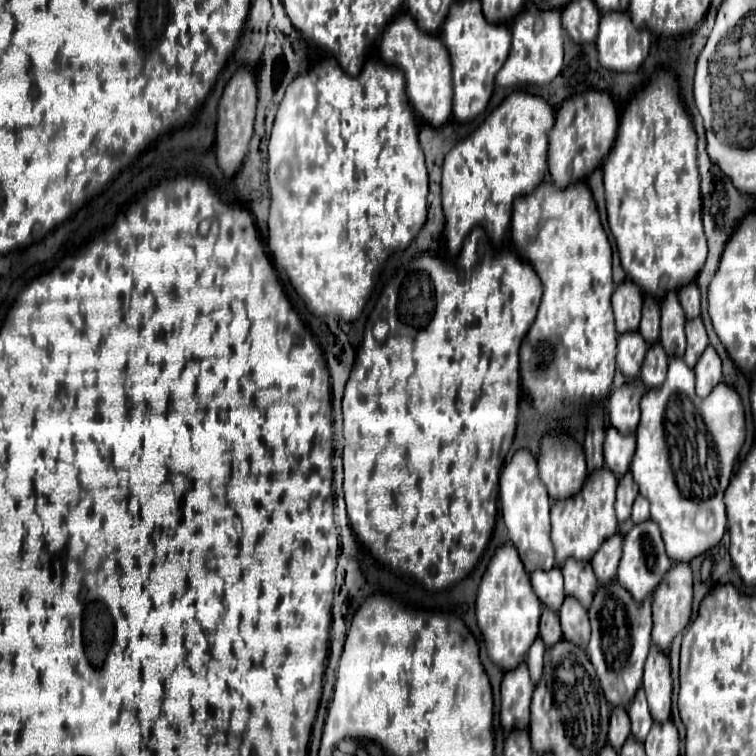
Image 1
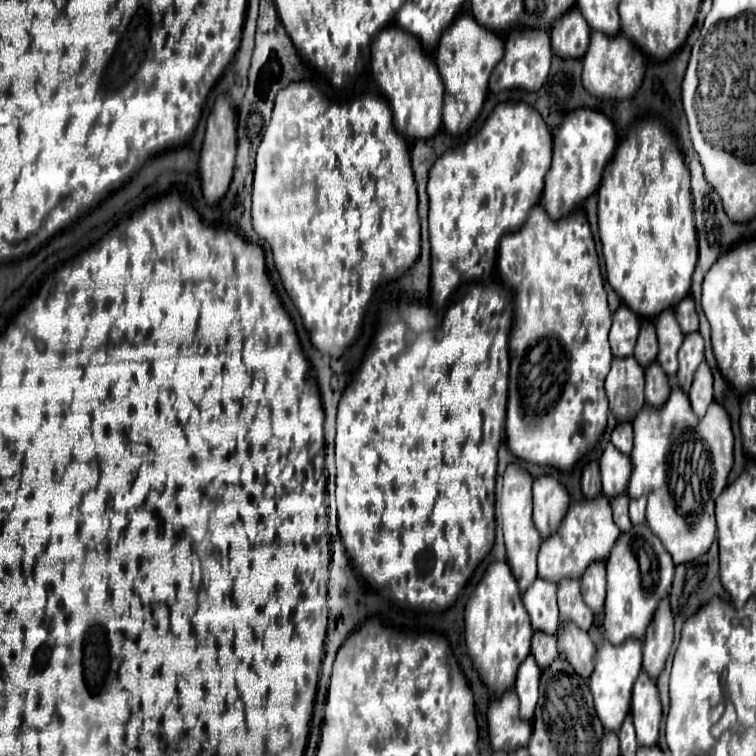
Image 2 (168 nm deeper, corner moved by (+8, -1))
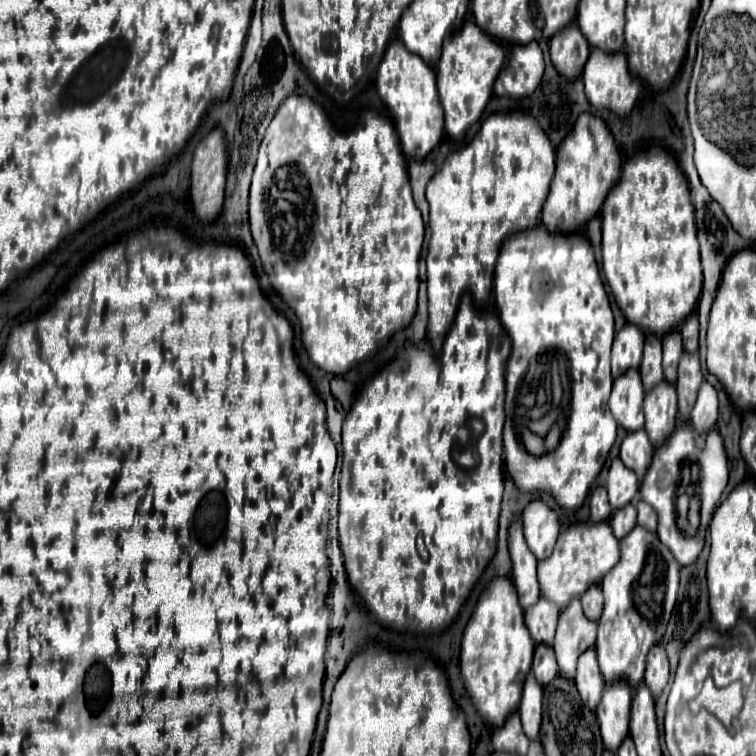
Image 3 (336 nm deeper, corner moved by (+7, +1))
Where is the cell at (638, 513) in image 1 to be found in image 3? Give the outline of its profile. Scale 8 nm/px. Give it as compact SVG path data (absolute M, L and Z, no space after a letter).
M642 500L636 502L636 510L638 510L638 524L640 526L646 526L646 530L650 532L656 532L658 528L658 516L654 512L654 508Z

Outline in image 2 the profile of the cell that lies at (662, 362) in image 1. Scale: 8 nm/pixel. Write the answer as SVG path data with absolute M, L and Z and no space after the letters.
M653 362L645 368L645 402L653 406L661 406L671 390L669 376L663 372L663 368Z

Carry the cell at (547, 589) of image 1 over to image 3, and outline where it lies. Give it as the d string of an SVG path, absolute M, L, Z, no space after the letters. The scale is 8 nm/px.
M540 598L526 612L526 626L530 630L530 636L532 636L534 644L552 646L558 616L560 616L560 610L552 602L548 602L546 598Z

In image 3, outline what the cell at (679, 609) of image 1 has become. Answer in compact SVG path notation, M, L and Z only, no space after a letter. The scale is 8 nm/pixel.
M654 646L648 654L644 684L650 688L654 698L658 698L668 684L668 656L662 646Z

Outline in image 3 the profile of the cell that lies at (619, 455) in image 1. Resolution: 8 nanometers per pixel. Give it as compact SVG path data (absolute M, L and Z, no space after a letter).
M620 458L612 460L610 464L606 490L608 490L612 510L618 510L618 506L630 504L638 494L638 478L630 468L622 464Z

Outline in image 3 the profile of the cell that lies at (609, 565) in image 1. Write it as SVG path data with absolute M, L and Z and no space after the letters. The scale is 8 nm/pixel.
M590 586L590 590L586 594L582 594L580 602L584 606L586 618L592 620L592 622L598 622L600 616L602 616L602 608L604 608L604 600L602 600L600 586Z

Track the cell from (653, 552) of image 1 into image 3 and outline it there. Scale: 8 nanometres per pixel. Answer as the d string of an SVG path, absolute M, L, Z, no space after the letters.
M636 526L620 540L620 562L602 580L604 614L598 620L596 654L606 684L626 682L636 690L644 680L648 650L662 642L678 594L680 566L656 534Z

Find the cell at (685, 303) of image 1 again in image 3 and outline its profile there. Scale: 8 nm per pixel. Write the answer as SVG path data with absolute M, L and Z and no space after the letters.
M690 316L682 326L680 334L684 340L684 350L686 352L696 352L698 350L698 318Z

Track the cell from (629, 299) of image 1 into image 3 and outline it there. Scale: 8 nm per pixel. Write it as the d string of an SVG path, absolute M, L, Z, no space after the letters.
M626 324L614 338L612 344L612 376L618 378L626 370L640 366L644 348L644 334L632 324Z

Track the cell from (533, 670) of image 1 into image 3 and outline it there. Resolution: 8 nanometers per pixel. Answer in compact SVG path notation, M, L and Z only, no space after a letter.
M528 674L518 714L522 718L526 736L530 740L538 740L540 726L542 726L542 686L536 682L534 674Z

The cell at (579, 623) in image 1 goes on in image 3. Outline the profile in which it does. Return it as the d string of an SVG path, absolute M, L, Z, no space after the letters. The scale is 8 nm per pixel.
M586 650L580 656L578 674L576 674L574 682L576 682L576 688L580 692L582 702L586 702L586 706L590 706L590 710L596 712L598 702L602 698L602 690L606 688L606 684L604 684L604 678L600 674L594 650Z

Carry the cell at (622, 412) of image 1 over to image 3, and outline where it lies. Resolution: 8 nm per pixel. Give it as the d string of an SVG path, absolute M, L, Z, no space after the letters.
M644 430L630 432L620 446L620 460L626 464L626 468L636 472L640 482L652 462L652 456L654 456L654 448Z

